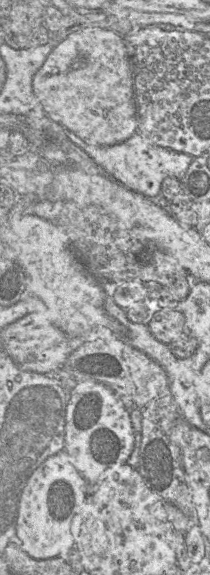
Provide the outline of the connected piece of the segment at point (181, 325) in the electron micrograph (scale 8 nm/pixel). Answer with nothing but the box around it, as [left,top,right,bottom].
[147,309,186,345]

